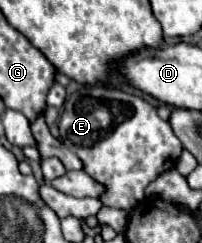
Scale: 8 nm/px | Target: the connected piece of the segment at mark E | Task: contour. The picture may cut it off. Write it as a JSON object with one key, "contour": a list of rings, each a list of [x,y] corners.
{"contour":[[[85,86],[65,100],[59,134],[63,144],[83,160],[83,170],[107,188],[109,194],[103,194],[99,200],[105,206],[127,212],[145,198],[145,188],[157,176],[175,168],[183,152],[169,122],[157,116],[155,106],[139,96],[103,86]]]}

